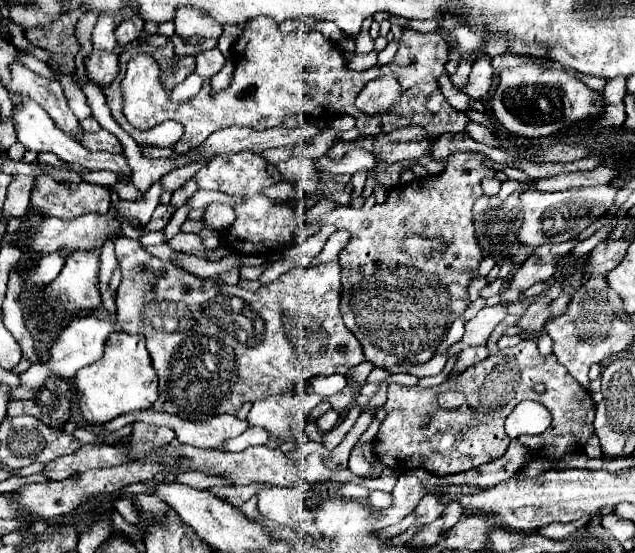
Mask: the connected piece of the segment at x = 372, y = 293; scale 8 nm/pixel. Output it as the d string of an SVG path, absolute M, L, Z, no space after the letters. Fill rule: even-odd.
M455 152L447 158L447 168L441 176L419 178L419 182L403 184L393 188L383 204L375 204L370 209L353 208L353 206L337 206L329 214L325 214L325 224L335 224L351 234L349 244L339 252L341 264L341 316L355 332L355 338L361 342L365 358L379 368L397 366L401 360L411 362L427 362L439 344L447 338L451 324L465 312L467 308L467 284L471 282L471 270L481 262L481 248L475 240L473 228L473 204L483 194L481 178L493 176L493 172L483 168L483 154L477 152ZM411 232L419 232L419 236L441 236L447 244L443 256L435 254L429 260L417 260L403 252L399 252L399 240L409 236ZM399 342L403 342L407 352L397 352Z

